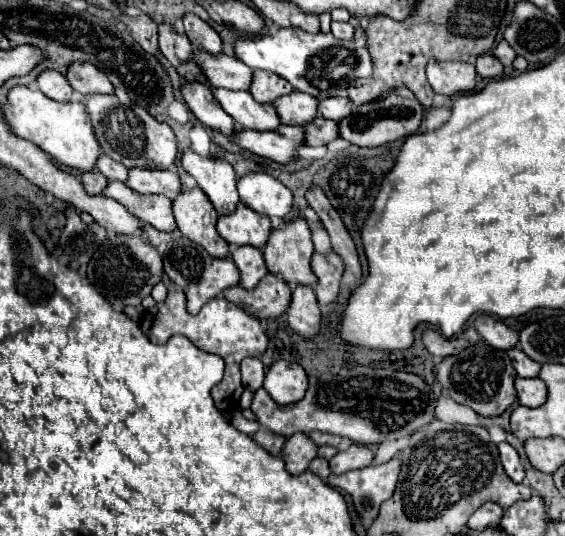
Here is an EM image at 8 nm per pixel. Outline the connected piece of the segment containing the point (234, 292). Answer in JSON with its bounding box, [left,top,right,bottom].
[224,274,292,320]

